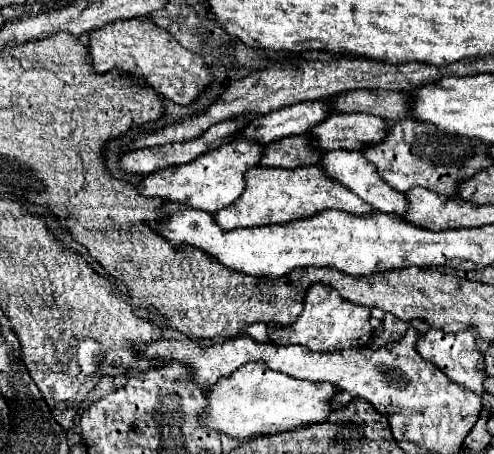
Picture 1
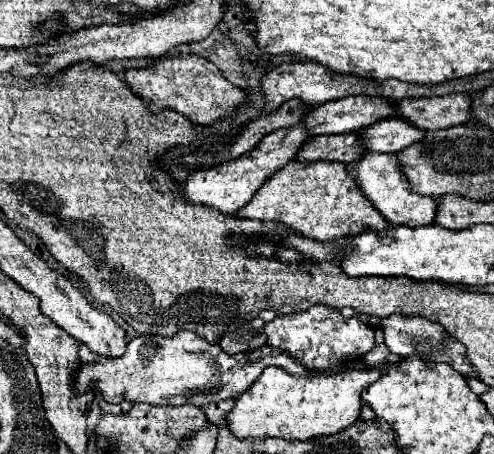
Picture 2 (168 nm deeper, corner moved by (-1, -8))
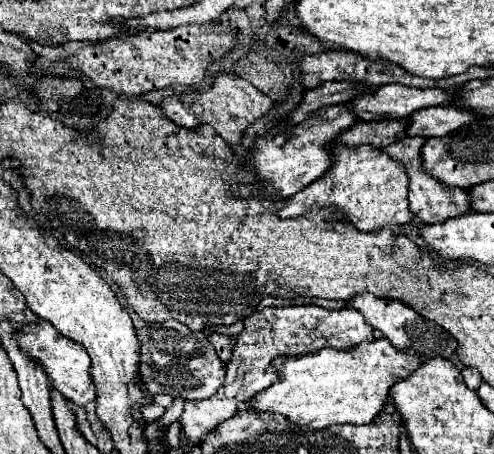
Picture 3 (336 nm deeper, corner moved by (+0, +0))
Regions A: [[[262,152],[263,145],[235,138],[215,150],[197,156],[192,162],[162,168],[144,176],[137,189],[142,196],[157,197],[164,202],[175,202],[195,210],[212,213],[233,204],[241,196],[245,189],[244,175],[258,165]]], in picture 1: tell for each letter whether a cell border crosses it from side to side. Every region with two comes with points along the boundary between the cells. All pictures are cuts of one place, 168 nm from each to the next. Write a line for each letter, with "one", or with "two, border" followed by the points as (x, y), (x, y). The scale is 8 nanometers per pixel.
A: one

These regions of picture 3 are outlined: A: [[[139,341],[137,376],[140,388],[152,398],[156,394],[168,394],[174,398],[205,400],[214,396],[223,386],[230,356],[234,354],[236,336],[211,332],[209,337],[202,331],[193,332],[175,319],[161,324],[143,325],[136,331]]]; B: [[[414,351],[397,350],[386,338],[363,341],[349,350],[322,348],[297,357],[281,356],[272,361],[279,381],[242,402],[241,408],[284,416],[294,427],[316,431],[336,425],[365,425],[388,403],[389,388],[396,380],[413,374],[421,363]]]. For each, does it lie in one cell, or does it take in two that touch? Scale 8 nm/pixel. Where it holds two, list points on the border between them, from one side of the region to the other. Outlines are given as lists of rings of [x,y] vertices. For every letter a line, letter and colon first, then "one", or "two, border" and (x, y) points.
A: two, border (208, 337), (208, 341), (215, 352), (225, 362)
B: one

